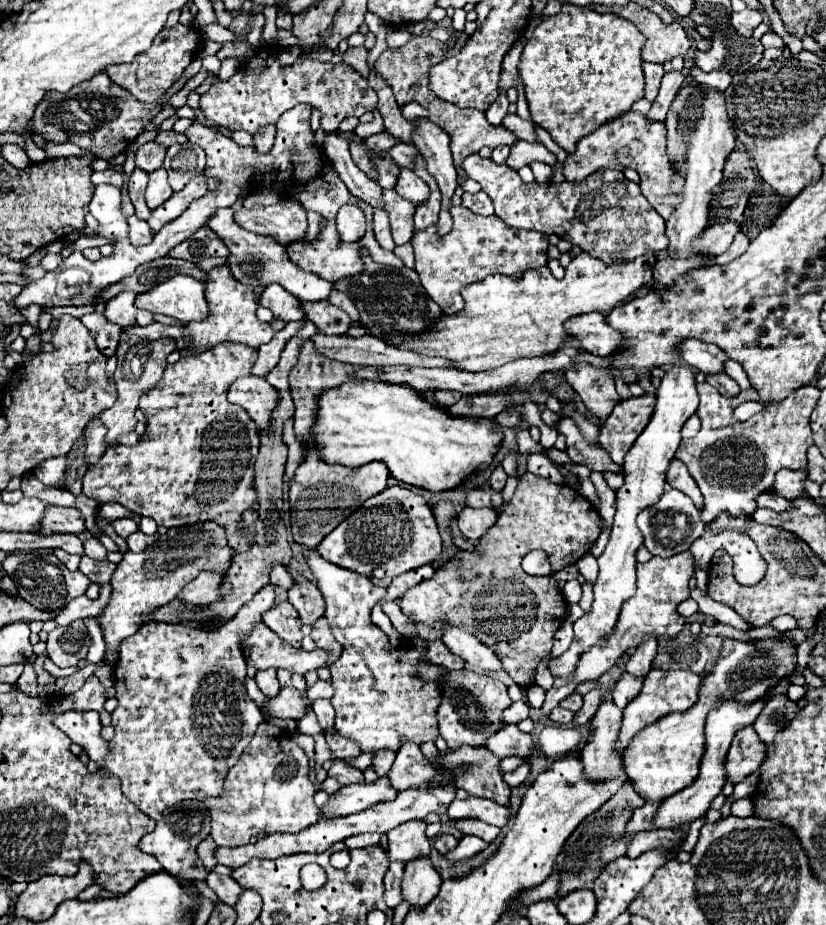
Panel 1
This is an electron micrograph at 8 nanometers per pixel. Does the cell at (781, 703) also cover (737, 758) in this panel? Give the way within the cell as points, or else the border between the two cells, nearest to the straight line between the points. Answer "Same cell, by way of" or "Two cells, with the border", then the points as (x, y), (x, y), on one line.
Two cells, with the border (752, 726), (754, 728), (754, 731), (756, 731), (756, 733), (758, 734), (758, 737), (764, 742), (764, 745), (767, 747), (767, 749)

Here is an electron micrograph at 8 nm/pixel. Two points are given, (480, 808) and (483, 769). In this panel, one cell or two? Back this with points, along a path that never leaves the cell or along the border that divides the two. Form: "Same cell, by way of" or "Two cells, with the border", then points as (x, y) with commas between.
Two cells, with the border (469, 794), (475, 795), (476, 797), (496, 801), (496, 803), (499, 803), (500, 805), (510, 807)

